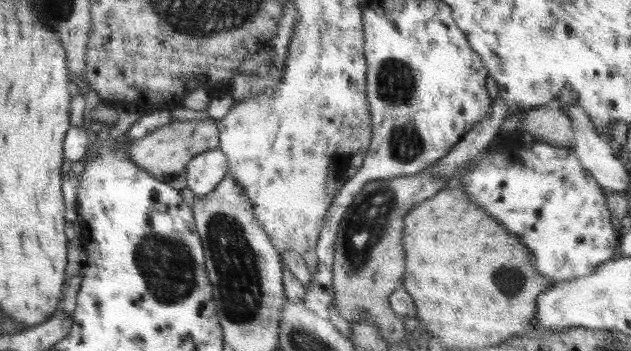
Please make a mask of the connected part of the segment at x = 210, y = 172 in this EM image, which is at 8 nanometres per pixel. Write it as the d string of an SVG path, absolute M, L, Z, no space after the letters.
M219 147L199 153L188 162L185 170L184 179L187 188L191 189L196 197L208 195L227 176L228 168L228 159L226 159L224 152Z

